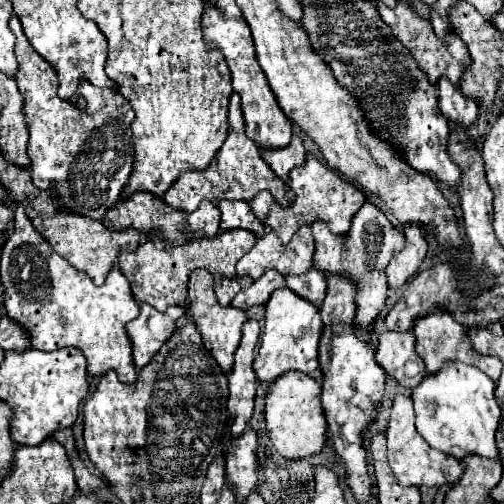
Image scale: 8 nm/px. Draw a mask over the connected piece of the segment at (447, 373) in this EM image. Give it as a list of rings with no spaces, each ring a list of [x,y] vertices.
[[[446,361],[438,373],[426,375],[412,389],[416,429],[434,449],[464,459],[468,453],[498,459],[494,433],[500,425],[500,405],[494,397],[496,383],[478,367],[462,361]]]

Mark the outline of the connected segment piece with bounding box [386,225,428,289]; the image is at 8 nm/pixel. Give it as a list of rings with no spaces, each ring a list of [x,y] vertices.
[[[410,225],[404,229],[404,235],[406,235],[406,247],[386,267],[388,285],[394,289],[404,285],[408,281],[408,277],[412,277],[418,271],[420,263],[426,257],[426,249],[428,249],[420,227]]]

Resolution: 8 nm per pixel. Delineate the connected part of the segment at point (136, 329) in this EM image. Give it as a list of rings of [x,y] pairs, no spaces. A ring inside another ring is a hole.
[[[140,303],[140,315],[126,325],[126,333],[132,343],[134,365],[138,369],[142,369],[172,335],[174,321],[184,315],[182,311],[182,307],[170,307],[168,311],[160,313],[152,305]]]

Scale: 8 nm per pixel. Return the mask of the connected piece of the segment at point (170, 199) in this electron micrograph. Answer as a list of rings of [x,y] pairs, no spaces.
[[[232,93],[232,97],[230,97],[228,125],[230,125],[228,137],[226,137],[224,145],[218,149],[218,153],[214,155],[214,161],[210,161],[210,165],[202,171],[182,173],[182,177],[178,177],[178,181],[174,181],[174,185],[164,193],[164,201],[168,205],[172,205],[174,209],[194,211],[200,205],[200,201],[204,201],[204,199],[208,199],[208,201],[214,201],[214,199],[252,201],[252,197],[258,191],[268,189],[280,205],[292,205],[294,191],[290,189],[290,185],[272,173],[272,169],[260,157],[258,145],[254,141],[250,141],[250,137],[246,137],[240,97],[236,93]]]

